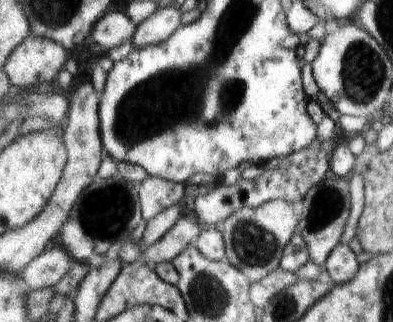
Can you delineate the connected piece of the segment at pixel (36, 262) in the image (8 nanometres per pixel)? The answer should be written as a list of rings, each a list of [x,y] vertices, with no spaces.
[[[57,245],[30,261],[21,276],[32,290],[52,287],[66,277],[72,263],[71,255],[62,245]]]

